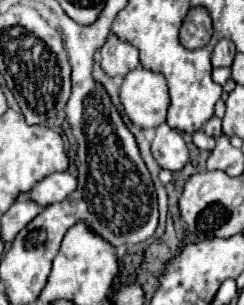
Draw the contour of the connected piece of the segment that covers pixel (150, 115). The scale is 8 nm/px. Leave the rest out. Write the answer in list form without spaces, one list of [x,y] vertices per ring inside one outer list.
[[[135,68],[121,86],[121,104],[127,118],[139,128],[157,128],[167,118],[169,92],[161,74]]]

